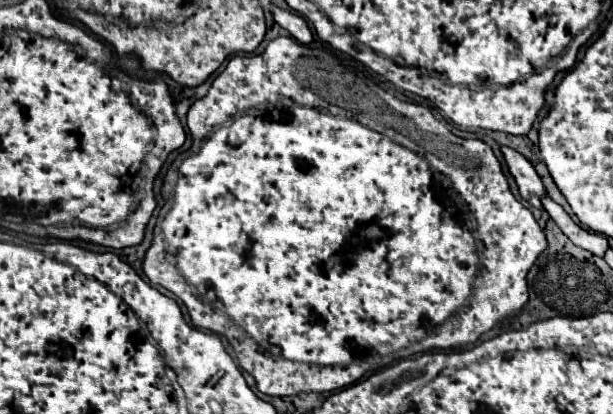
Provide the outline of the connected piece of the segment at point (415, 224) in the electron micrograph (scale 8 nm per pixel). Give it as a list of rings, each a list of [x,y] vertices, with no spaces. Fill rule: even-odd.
[[[281,36],[277,37],[277,39],[273,39],[273,41],[269,41],[269,45],[267,45],[267,49],[261,53],[261,55],[255,55],[255,57],[241,57],[241,55],[237,55],[237,57],[233,57],[229,63],[227,63],[227,67],[225,67],[225,71],[213,81],[213,85],[211,85],[211,89],[209,89],[209,93],[203,97],[203,99],[199,99],[199,101],[195,101],[193,105],[191,105],[191,109],[189,109],[189,113],[186,116],[186,123],[187,127],[193,137],[194,143],[192,147],[184,152],[181,153],[178,158],[175,160],[175,167],[179,165],[179,177],[177,177],[177,185],[175,188],[165,188],[165,183],[162,185],[161,189],[161,196],[163,200],[165,200],[164,204],[170,204],[169,208],[163,207],[162,212],[164,212],[165,216],[161,216],[158,218],[156,226],[153,231],[153,245],[151,245],[151,249],[147,251],[147,255],[145,255],[145,261],[143,261],[143,271],[147,273],[147,277],[151,279],[151,283],[155,283],[155,285],[161,285],[163,289],[167,289],[167,291],[171,291],[173,295],[177,295],[183,303],[185,303],[185,307],[187,307],[187,311],[189,311],[189,315],[191,315],[191,321],[193,321],[193,325],[195,327],[199,327],[199,329],[209,329],[209,331],[213,331],[213,333],[217,333],[217,335],[221,335],[221,337],[225,337],[229,343],[231,343],[231,347],[233,347],[233,351],[237,353],[237,361],[239,361],[239,365],[247,371],[247,373],[251,373],[253,377],[255,377],[255,381],[257,381],[257,389],[261,391],[261,393],[265,393],[265,395],[279,395],[279,397],[287,397],[287,395],[297,395],[297,393],[301,393],[301,391],[313,391],[313,392],[330,392],[335,391],[335,389],[343,389],[343,387],[347,387],[349,383],[355,383],[355,381],[359,381],[359,377],[363,377],[363,369],[369,369],[373,363],[375,363],[375,355],[379,355],[379,357],[385,357],[385,355],[389,355],[389,353],[393,353],[391,357],[393,359],[403,359],[403,357],[411,357],[411,355],[415,355],[417,353],[417,343],[415,341],[419,341],[419,347],[421,347],[421,353],[423,351],[427,351],[427,349],[452,349],[456,347],[465,346],[470,343],[475,343],[479,339],[479,335],[481,333],[485,333],[485,331],[489,331],[497,321],[501,321],[501,319],[511,319],[513,317],[513,313],[517,313],[525,303],[527,303],[527,299],[529,299],[529,289],[527,289],[527,271],[531,269],[531,265],[535,263],[535,259],[541,255],[541,251],[547,247],[547,239],[545,239],[545,235],[543,235],[543,231],[541,231],[541,227],[537,225],[537,221],[533,219],[533,213],[527,209],[527,207],[523,207],[515,197],[513,197],[513,193],[509,191],[509,183],[507,183],[507,177],[503,175],[503,171],[501,171],[501,163],[497,161],[497,157],[493,155],[493,151],[491,151],[491,147],[489,145],[485,145],[483,141],[477,141],[477,139],[461,139],[461,137],[457,137],[457,135],[453,135],[451,132],[450,126],[439,119],[437,119],[427,107],[423,107],[423,105],[417,105],[417,103],[411,103],[411,101],[403,101],[403,99],[399,99],[397,95],[393,95],[393,93],[389,93],[389,91],[385,91],[381,85],[377,85],[375,81],[371,81],[371,79],[365,79],[365,75],[363,75],[363,71],[359,71],[359,69],[355,69],[355,67],[351,67],[351,65],[343,65],[333,53],[327,53],[325,49],[321,49],[321,47],[307,47],[300,43],[297,43],[295,39],[290,36]],[[433,175],[441,175],[439,177],[439,183],[437,183],[437,187],[435,187],[435,191],[439,193],[439,199],[443,199],[443,201],[447,201],[447,205],[445,203],[441,203],[437,197],[435,197],[435,193],[433,193]],[[443,177],[447,177],[449,179],[449,185],[445,187],[443,185]],[[455,193],[455,197],[459,197],[461,201],[465,201],[467,203],[467,211],[461,211],[461,207],[459,207],[459,215],[461,217],[457,217],[457,211],[453,209],[453,207],[449,207],[449,205],[453,205],[453,203],[461,203],[461,201],[455,201],[451,195]],[[473,235],[477,235],[477,241],[483,245],[483,249],[481,249],[481,255],[479,255],[479,251],[477,251],[477,241],[475,241],[475,237]],[[473,281],[475,281],[475,285],[477,285],[477,281],[483,281],[483,285],[475,291],[475,295],[473,295],[473,299],[471,299],[471,309],[461,309],[461,305],[465,305],[465,299],[473,293],[471,291],[471,285],[473,285]]]

